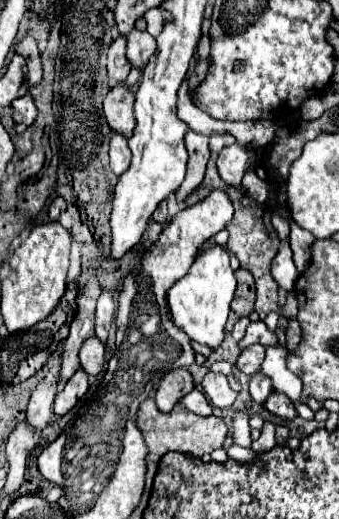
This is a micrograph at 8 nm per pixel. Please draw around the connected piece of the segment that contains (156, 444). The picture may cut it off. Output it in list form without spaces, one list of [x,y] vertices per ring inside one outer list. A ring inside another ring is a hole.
[[[149,397],[149,399],[145,399],[141,403],[139,415],[137,415],[137,427],[143,431],[145,445],[149,449],[145,493],[151,493],[151,489],[153,489],[153,477],[157,475],[159,461],[161,461],[161,457],[165,453],[177,451],[177,453],[185,453],[185,455],[193,455],[193,457],[203,457],[203,455],[213,453],[215,449],[219,449],[223,445],[223,441],[225,441],[225,435],[227,435],[227,425],[219,417],[215,417],[215,415],[209,415],[209,417],[195,415],[189,409],[185,409],[181,403],[177,403],[171,413],[161,413],[157,409],[153,397]]]

